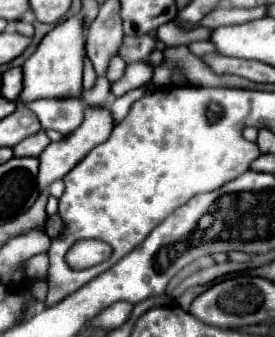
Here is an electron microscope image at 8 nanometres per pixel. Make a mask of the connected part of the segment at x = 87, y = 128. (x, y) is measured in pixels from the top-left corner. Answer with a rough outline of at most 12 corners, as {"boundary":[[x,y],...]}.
{"boundary":[[85,107],[83,123],[39,155],[39,189],[77,165],[113,131],[107,107]]}

